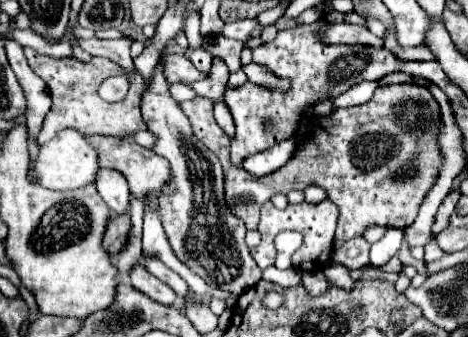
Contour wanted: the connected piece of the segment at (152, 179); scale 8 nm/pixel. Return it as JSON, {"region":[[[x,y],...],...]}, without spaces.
{"region":[[[89,136],[87,138],[89,144],[97,150],[99,154],[99,164],[105,168],[113,168],[119,170],[131,188],[131,194],[137,198],[145,198],[145,194],[149,190],[155,190],[157,194],[161,192],[161,186],[169,180],[169,162],[165,162],[165,158],[153,154],[149,148],[143,148],[139,144],[135,144],[133,140],[123,140],[117,136]]]}

